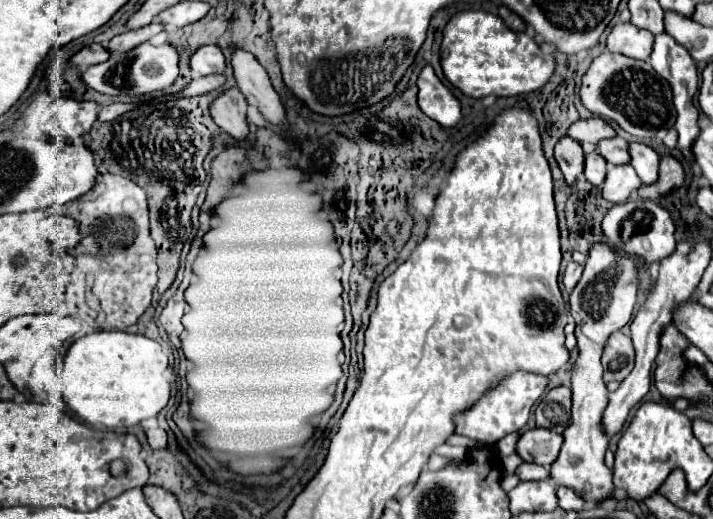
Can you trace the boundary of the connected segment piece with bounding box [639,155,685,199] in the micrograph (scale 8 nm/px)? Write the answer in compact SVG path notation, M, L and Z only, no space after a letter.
M667 155L661 159L661 167L659 167L659 181L655 185L645 185L639 189L641 197L645 199L659 199L667 193L671 193L673 189L679 189L685 183L685 169L683 165Z

